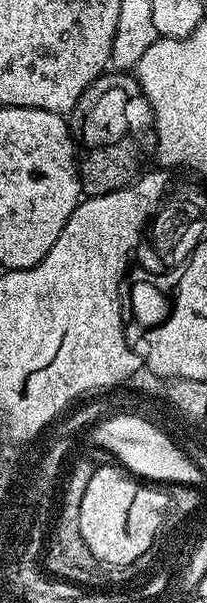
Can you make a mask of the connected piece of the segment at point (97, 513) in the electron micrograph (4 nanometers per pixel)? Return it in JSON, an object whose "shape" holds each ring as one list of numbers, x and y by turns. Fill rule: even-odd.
{"shape":[[105,464,100,474,92,478,92,486,87,486,84,493,84,514,80,514,80,522,84,522,84,539,92,542,90,552,96,550,100,558,129,562,140,551,154,546,156,524,164,510,165,498,150,484,144,488,132,486,130,473,122,471,121,474,121,467,116,466]]}

